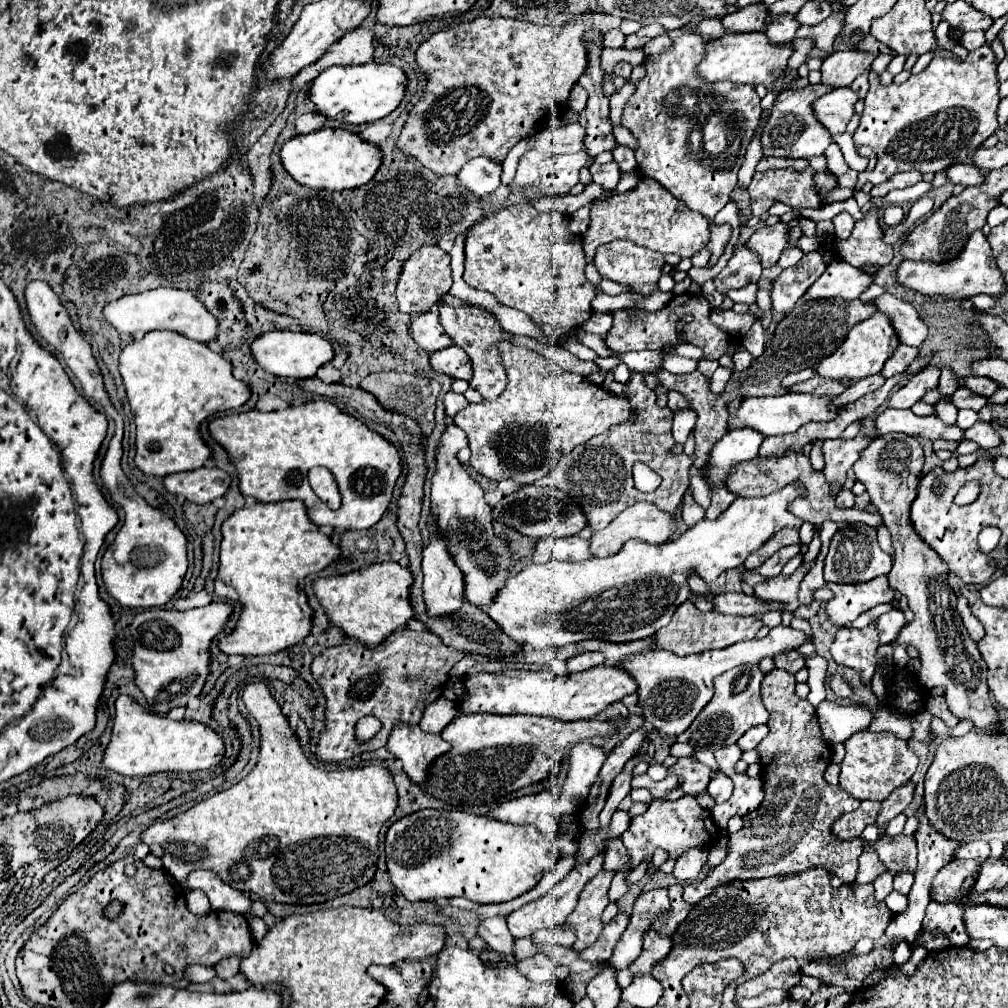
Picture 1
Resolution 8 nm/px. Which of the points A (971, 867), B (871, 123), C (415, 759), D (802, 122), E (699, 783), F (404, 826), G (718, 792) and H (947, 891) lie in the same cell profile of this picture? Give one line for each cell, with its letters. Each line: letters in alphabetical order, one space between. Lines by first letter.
A H
B
C
D
E
F
G

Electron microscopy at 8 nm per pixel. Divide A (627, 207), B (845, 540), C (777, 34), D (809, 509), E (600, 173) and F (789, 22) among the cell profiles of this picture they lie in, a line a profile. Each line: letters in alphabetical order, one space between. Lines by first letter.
A
B
C F
D
E

